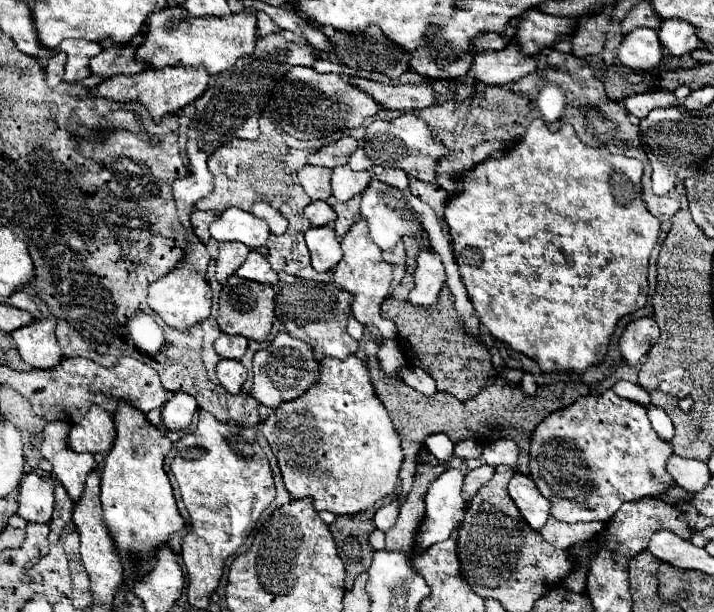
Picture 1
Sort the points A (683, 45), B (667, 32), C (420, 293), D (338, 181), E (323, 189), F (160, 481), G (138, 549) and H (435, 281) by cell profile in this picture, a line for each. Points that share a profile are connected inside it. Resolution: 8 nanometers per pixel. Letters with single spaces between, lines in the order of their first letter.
A B
C H
D
E
F G

